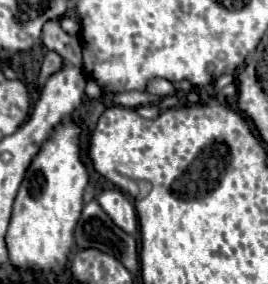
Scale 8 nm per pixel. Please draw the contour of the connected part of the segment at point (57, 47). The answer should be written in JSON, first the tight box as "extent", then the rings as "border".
{"extent":[43,20,81,68],"border":[[[57,20],[45,24],[45,28],[43,28],[43,44],[47,46],[47,50],[53,50],[53,52],[61,54],[67,62],[81,68],[81,42],[79,42],[79,38],[67,34],[59,26]]]}

